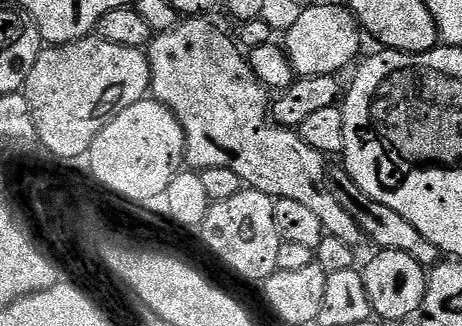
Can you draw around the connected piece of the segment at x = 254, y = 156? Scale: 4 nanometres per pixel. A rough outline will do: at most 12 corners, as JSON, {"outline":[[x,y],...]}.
{"outline":[[184,18],[146,51],[192,170],[234,170],[351,248],[330,164],[270,115],[237,41]]}

